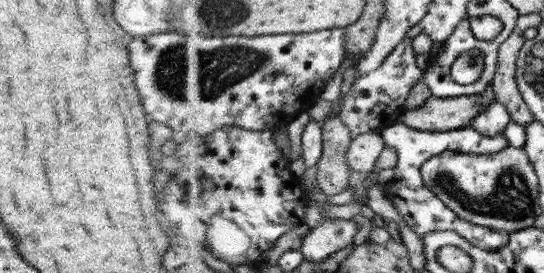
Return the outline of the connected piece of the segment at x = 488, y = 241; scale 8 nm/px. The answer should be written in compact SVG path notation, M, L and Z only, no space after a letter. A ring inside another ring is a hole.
M398 121L396 125L384 129L383 138L386 140L388 149L395 147L399 155L399 164L395 167L395 177L388 184L386 190L390 199L394 202L396 209L402 215L407 225L424 238L432 231L455 231L460 237L467 239L480 248L488 250L499 250L505 247L510 241L510 233L504 230L493 230L489 227L482 227L470 223L462 216L456 215L442 199L427 186L423 176L423 165L429 162L436 155L445 151L462 152L474 155L490 155L499 152L509 146L509 140L503 133L496 135L481 134L471 126L453 129L452 131L433 132L420 131L414 127Z

